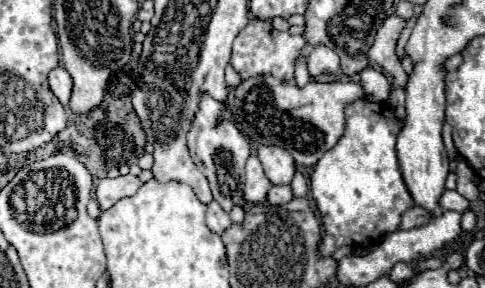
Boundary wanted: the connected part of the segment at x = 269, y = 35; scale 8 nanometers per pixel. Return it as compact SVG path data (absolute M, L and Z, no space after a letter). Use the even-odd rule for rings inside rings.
M251 18L249 24L239 32L239 36L233 42L235 50L231 52L231 64L239 72L243 80L253 78L253 76L263 76L271 74L279 80L291 80L293 70L295 70L295 60L301 52L301 40L289 32L277 32L271 22L267 20L257 20Z

